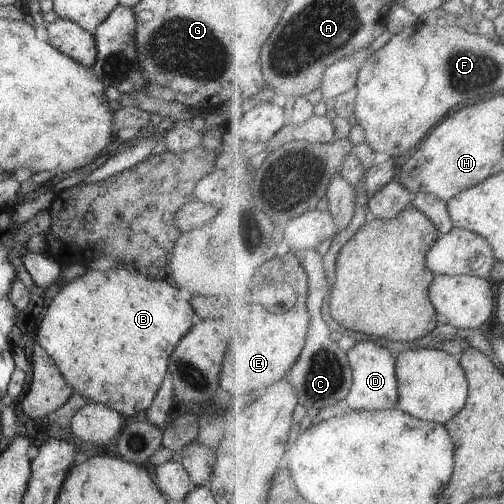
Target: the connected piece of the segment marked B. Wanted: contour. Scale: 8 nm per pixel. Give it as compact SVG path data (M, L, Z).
M104 265L88 270L84 276L68 280L52 298L38 328L37 343L54 360L60 374L74 392L86 396L89 402L104 404L119 412L125 421L146 413L166 372L168 361L184 335L200 321L187 292L169 279L152 280L138 273L136 267Z

